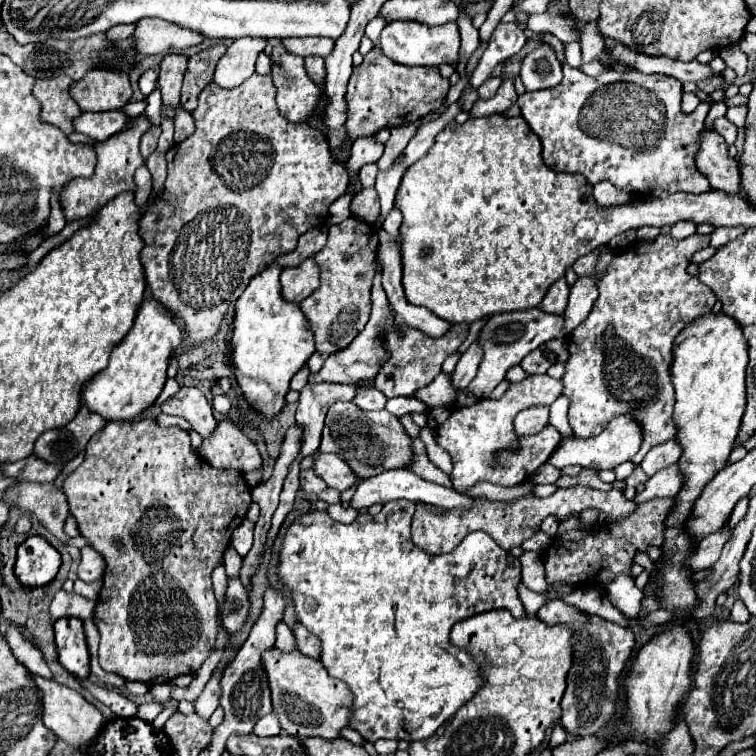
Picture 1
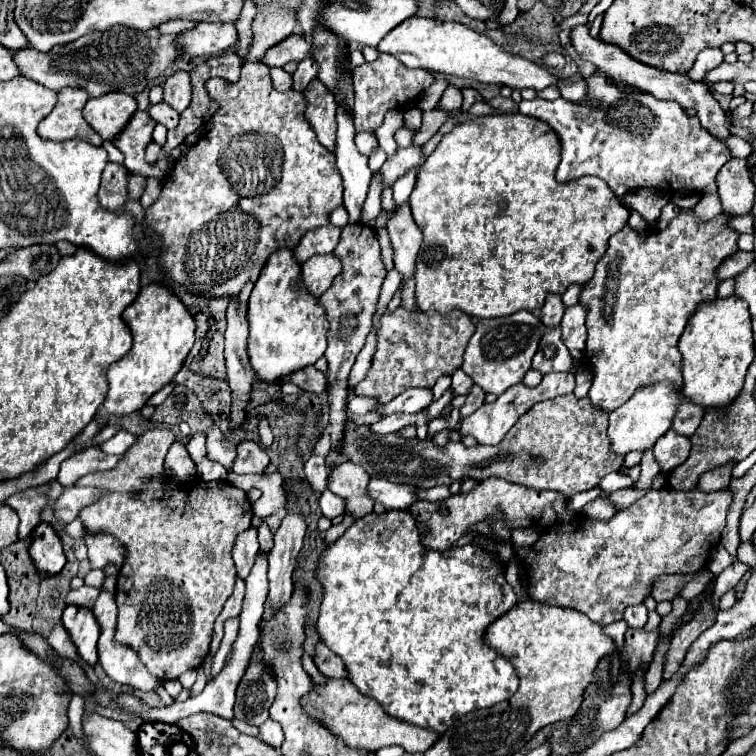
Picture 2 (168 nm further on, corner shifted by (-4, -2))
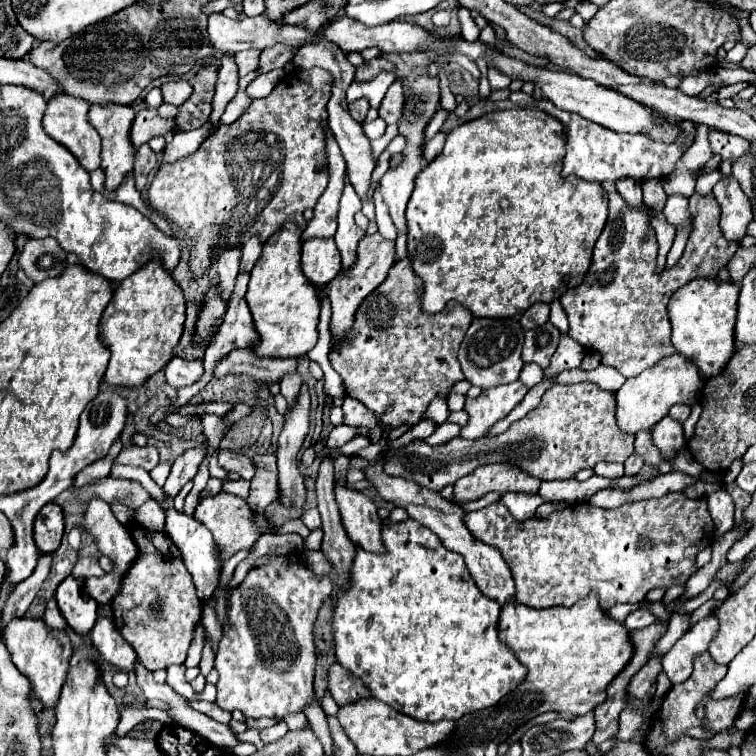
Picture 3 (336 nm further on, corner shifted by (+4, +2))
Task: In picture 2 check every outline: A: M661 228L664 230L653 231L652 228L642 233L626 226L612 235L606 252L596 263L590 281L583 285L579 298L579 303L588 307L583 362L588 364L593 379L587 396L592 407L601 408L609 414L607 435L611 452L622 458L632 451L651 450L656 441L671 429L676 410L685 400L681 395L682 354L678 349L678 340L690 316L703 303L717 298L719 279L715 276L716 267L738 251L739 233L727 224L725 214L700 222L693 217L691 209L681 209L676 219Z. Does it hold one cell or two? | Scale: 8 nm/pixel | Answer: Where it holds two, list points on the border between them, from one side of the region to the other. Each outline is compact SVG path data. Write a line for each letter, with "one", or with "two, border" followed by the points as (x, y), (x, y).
A: two, border (680, 392), (668, 381), (664, 380), (644, 385), (609, 414)

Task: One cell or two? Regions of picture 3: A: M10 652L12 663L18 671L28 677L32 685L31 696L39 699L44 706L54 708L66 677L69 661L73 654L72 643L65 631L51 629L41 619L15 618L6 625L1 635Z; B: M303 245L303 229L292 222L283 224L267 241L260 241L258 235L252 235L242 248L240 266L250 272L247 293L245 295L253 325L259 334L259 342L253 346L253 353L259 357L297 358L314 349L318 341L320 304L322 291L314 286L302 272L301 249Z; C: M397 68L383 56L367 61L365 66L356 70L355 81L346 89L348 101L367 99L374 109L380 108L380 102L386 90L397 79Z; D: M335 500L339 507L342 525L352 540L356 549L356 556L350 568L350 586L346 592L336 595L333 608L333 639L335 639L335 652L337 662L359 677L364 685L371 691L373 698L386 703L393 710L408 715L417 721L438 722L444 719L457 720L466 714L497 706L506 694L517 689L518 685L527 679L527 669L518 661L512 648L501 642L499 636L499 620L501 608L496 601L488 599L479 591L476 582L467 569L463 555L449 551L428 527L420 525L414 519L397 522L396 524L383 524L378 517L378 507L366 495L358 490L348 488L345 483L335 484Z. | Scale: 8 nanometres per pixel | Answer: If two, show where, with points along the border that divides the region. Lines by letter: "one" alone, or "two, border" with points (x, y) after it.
A: one
B: two, border (263, 242), (260, 254), (250, 271)
C: two, border (395, 74), (390, 70), (384, 70), (368, 81), (355, 80)
D: two, border (384, 525), (381, 528), (380, 537), (386, 550), (382, 554), (357, 548)

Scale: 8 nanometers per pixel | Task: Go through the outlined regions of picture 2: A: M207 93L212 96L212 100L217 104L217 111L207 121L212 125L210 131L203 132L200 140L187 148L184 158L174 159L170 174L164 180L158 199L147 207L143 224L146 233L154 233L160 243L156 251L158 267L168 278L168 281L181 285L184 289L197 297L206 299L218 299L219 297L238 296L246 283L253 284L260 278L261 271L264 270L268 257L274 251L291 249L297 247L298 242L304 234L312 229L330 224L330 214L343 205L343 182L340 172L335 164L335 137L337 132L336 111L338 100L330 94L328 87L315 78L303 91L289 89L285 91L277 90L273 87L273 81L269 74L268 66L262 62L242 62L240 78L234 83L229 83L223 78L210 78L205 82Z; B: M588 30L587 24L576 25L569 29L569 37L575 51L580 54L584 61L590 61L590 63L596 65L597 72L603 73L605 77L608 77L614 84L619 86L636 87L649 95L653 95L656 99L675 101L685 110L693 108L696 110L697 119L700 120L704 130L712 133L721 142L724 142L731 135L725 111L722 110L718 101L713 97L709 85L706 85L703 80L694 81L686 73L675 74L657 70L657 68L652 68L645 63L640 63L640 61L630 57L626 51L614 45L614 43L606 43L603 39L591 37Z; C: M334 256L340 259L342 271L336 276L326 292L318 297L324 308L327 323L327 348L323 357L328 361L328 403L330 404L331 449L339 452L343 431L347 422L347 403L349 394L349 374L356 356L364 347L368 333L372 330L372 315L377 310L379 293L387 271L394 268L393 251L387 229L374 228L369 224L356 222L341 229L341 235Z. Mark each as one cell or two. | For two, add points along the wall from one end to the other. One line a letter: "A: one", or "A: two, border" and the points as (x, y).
A: two, border (301, 92), (304, 101), (303, 117), (315, 136), (333, 153)
B: one
C: two, border (377, 229), (376, 235), (380, 246), (380, 258), (386, 272)

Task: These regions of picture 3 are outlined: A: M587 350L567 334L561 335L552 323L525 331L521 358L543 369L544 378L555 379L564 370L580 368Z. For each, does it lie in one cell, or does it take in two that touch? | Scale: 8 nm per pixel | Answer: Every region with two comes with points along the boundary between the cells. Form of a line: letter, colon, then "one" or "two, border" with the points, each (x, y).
A: two, border (561, 335), (553, 352), (545, 369)

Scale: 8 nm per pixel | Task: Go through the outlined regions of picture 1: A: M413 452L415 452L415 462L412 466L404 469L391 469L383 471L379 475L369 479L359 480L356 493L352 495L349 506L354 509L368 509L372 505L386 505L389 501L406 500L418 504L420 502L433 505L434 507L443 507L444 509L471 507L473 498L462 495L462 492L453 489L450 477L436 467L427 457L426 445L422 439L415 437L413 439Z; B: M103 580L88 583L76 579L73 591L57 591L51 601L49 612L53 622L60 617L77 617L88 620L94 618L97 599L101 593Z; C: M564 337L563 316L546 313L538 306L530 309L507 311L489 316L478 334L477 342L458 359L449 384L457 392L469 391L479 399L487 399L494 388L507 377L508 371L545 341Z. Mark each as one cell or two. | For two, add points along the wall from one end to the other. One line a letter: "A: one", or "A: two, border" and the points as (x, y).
A: two, border (407, 468), (420, 477), (452, 488)
B: two, border (73, 591), (85, 596), (96, 600)
C: two, border (476, 343), (479, 345), (482, 355), (473, 379), (467, 385), (467, 389)

